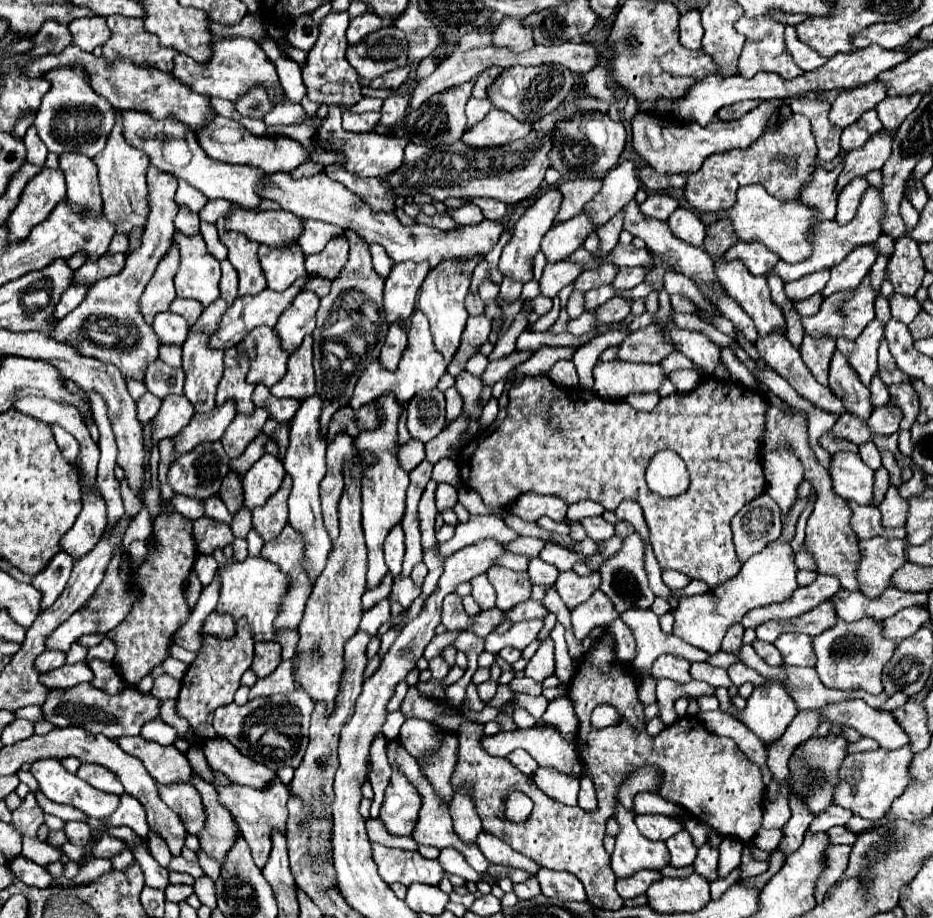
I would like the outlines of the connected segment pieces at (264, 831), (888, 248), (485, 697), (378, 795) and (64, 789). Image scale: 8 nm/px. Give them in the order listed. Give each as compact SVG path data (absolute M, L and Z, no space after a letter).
M277 777L263 791L261 789L253 789L253 787L241 787L241 785L217 787L217 791L219 791L221 805L227 807L229 813L235 817L237 827L241 829L245 841L249 843L253 859L255 859L255 865L259 869L263 869L265 861L269 859L269 853L271 853L271 833L273 833L273 829L281 829L281 833L287 831L287 827L285 827L285 823L287 823L287 799L289 799L287 785L283 785L281 779Z
M882 234L873 244L878 255L891 255L894 251L895 241L888 235Z
M485 681L481 685L477 685L477 693L479 693L479 699L483 701L483 705L487 705L491 699L493 699L493 693L497 691L497 683L495 681Z
M379 733L373 739L373 745L371 745L369 781L371 781L373 791L375 791L375 797L371 801L371 819L379 817L379 809L381 809L381 803L383 803L383 793L385 793L385 787L389 785L389 777L391 777L391 765L389 765L387 755L385 755L385 745L387 745L387 739L383 737L383 733Z
M57 759L35 761L31 773L37 779L41 791L55 803L67 803L81 809L89 817L107 817L117 805L119 797L93 789L77 775L69 773Z

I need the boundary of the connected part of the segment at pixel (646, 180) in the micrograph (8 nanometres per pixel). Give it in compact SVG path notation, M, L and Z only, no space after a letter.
M643 167L639 171L639 179L649 191L657 193L657 191L665 191L671 187L683 187L687 181L687 175L659 175L651 167Z

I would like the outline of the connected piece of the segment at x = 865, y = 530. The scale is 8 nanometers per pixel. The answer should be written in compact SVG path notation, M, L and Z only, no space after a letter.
M847 501L851 511L851 525L859 539L870 539L877 536L887 538L907 537L905 527L889 529L881 526L881 513L877 507L861 506L853 501Z

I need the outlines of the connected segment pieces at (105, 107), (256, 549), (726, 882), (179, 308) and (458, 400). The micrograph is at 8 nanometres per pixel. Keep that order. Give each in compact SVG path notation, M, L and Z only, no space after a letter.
M79 67L55 69L45 75L51 89L43 97L43 143L51 153L83 153L95 157L115 125L115 111L107 99L97 95Z
M251 529L251 531L249 531L249 535L247 535L247 543L249 543L249 555L251 555L251 557L257 557L257 555L261 553L263 539L257 535L257 531L255 531L255 529Z
M731 871L731 873L729 873L727 877L723 877L723 879L715 879L715 881L711 883L711 897L713 897L713 899L721 897L721 895L725 893L725 889L729 889L729 885L737 883L737 879L739 879L737 871Z
M177 297L177 299L171 303L171 311L177 313L177 315L181 315L181 317L185 317L185 321L187 321L189 325L193 325L193 323L197 321L197 317L201 315L203 305L197 303L197 301L193 301L193 299L179 299L179 297Z
M451 387L451 389L447 389L445 391L445 401L446 401L446 423L453 423L459 415L461 415L461 411L463 411L463 397L459 395L459 391L455 389L455 387Z

